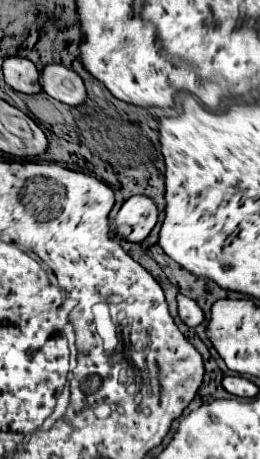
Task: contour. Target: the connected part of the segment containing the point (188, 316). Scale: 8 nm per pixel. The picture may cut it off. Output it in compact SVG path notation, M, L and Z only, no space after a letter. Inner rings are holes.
M177 295L177 303L179 303L179 317L187 327L195 329L197 325L201 325L205 321L205 313L193 299L189 299L185 295Z

